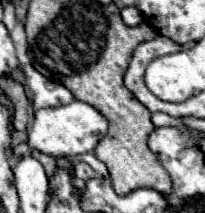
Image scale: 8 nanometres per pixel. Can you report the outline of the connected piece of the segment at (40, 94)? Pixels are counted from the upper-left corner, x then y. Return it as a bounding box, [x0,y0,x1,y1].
[23,64,73,108]

